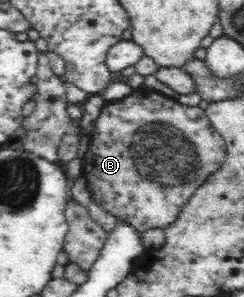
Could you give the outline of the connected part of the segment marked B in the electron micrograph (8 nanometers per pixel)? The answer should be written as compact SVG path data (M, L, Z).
M134 89L119 100L104 103L90 136L81 168L90 200L140 234L150 229L168 229L192 195L226 159L225 142L213 128L204 109L182 104L175 97L156 91Z

